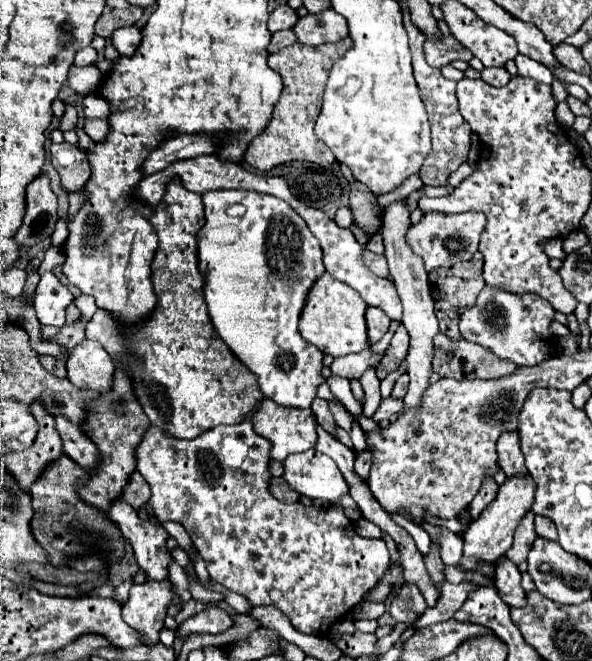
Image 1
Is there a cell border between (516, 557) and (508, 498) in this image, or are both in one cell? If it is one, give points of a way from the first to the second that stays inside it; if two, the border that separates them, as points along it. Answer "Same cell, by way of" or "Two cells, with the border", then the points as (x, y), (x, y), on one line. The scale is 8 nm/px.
Two cells, with the border (504, 556), (504, 553), (512, 547), (516, 527), (532, 510)

